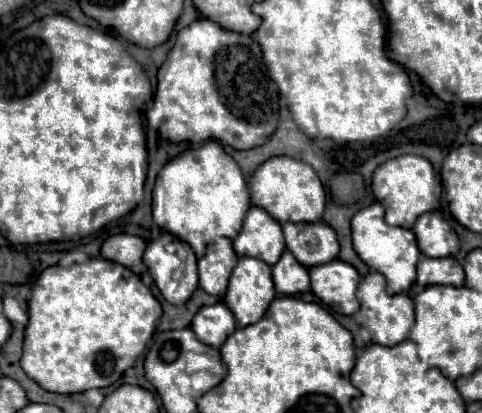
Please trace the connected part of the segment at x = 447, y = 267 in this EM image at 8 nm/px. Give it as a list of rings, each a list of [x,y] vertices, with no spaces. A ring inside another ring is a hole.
[[[428,256],[420,258],[418,264],[418,280],[420,286],[446,284],[446,286],[464,286],[464,270],[460,262],[454,258],[444,260],[428,260]]]

